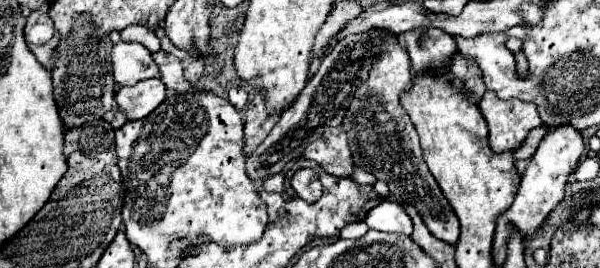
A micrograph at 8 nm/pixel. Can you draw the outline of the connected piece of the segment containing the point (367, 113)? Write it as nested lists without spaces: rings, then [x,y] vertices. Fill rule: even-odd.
[[[386,39],[386,47],[380,51],[378,61],[370,69],[366,83],[354,91],[354,99],[344,115],[342,129],[348,135],[350,153],[358,167],[372,173],[376,179],[382,179],[390,187],[390,199],[402,205],[414,205],[430,233],[450,245],[456,245],[460,237],[460,223],[444,193],[440,191],[436,179],[430,175],[426,161],[422,157],[418,133],[410,123],[410,117],[400,105],[400,93],[410,87],[412,67],[406,49],[394,39]]]

